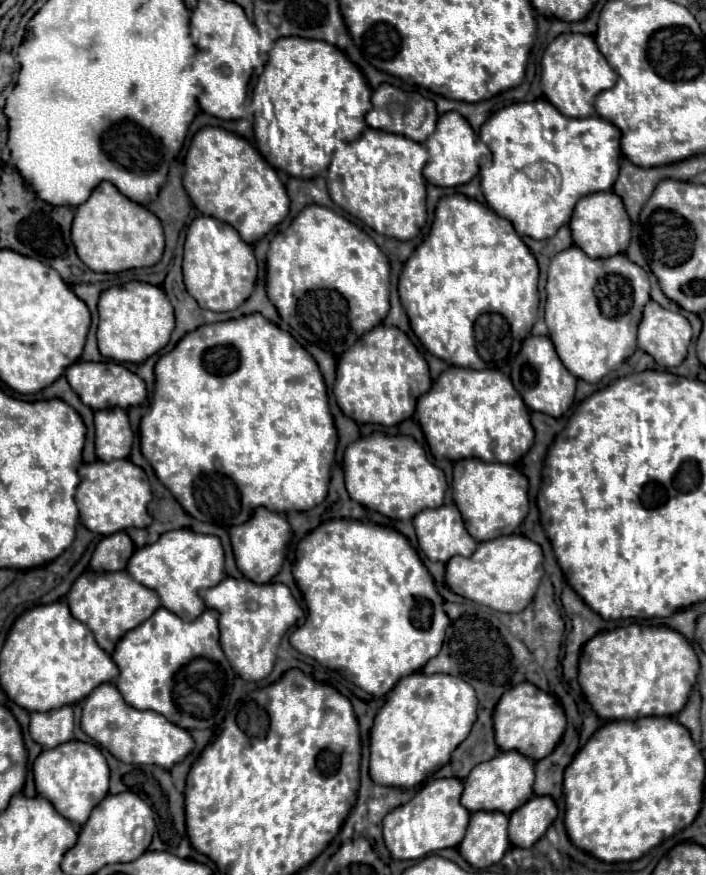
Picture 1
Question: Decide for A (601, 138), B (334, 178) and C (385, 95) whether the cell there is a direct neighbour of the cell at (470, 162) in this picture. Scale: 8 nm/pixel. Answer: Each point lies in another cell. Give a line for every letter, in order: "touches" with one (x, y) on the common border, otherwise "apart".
A: touches (488, 149)
B: touches (422, 168)
C: touches (433, 131)

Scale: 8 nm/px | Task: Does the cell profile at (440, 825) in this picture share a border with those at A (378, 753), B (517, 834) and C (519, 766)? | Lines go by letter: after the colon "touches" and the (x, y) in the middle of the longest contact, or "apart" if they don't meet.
A: touches (422, 784)
B: apart
C: touches (460, 798)

